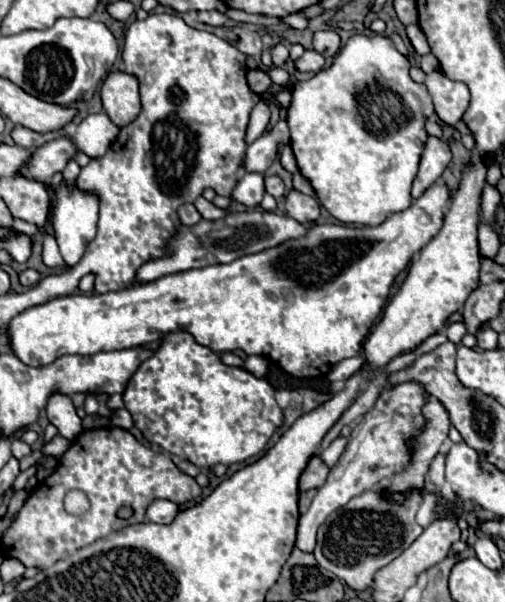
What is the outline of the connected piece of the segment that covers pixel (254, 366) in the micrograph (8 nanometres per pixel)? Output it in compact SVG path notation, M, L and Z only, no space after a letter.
M248 356L248 358L244 360L244 368L246 368L248 372L252 372L254 376L264 378L264 376L266 376L266 368L268 368L268 362L266 362L262 356Z

